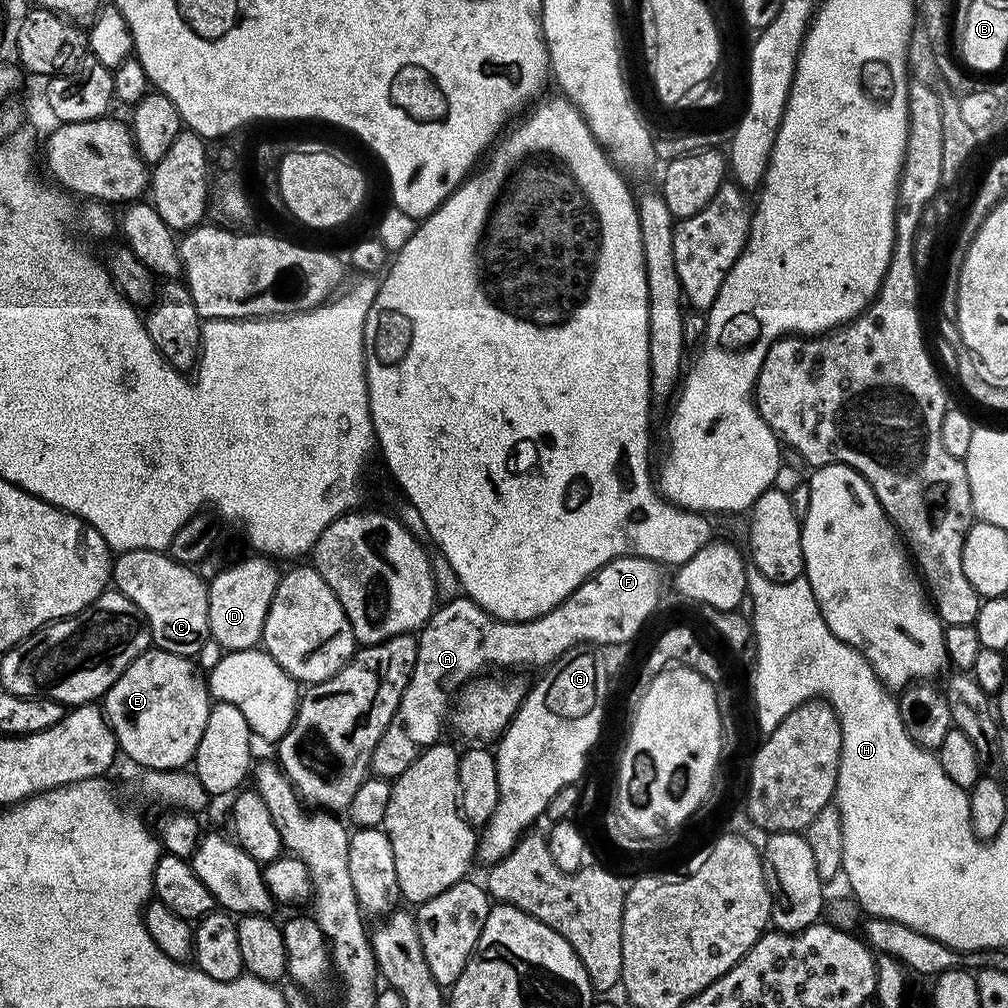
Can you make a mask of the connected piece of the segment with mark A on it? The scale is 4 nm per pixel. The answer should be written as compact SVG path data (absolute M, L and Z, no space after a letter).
M467 598L449 599L447 602L441 603L439 607L433 611L432 617L428 620L428 623L420 629L418 641L417 661L414 662L414 670L412 677L409 680L409 685L406 686L406 690L402 694L401 700L398 702L396 713L394 713L393 717L390 719L390 724L386 727L385 733L382 734L382 738L373 752L371 771L375 773L375 775L390 781L395 781L396 777L405 772L405 770L407 770L411 764L424 753L425 748L429 748L431 744L437 743L437 741L441 739L440 731L443 730L444 724L446 728L446 721L450 716L450 705L453 703L454 697L468 681L477 679L477 677L487 673L489 670L496 670L492 668L504 668L500 670L524 670L520 668L541 667L540 669L543 669L545 666L553 665L560 656L571 650L571 646L568 645L568 640L560 640L560 612L557 612L556 609L550 610L544 616L539 616L536 620L499 620L490 615L486 610L479 608L473 600Z

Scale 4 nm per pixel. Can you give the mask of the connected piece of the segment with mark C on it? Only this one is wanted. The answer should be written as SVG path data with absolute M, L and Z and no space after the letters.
M134 550L119 553L112 562L110 578L115 589L130 598L145 618L151 630L153 645L176 655L195 657L210 638L209 596L205 579L189 565L177 562L163 551Z

